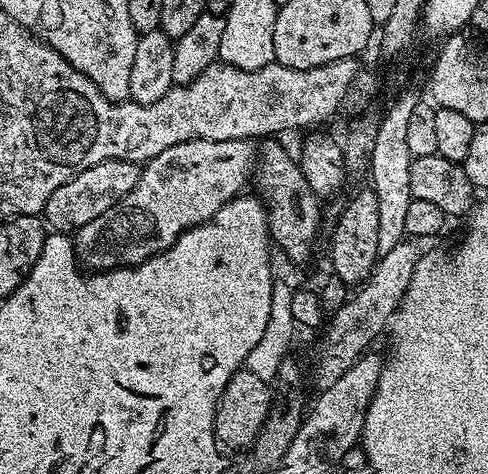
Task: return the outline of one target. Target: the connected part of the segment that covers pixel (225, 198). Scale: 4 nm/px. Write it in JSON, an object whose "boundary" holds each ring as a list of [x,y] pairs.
{"boundary":[[[192,140],[163,150],[163,154],[141,168],[141,177],[139,182],[135,182],[135,190],[131,190],[131,194],[107,210],[107,214],[99,214],[95,222],[87,222],[87,226],[80,228],[72,237],[78,261],[86,269],[109,272],[112,268],[133,268],[167,251],[184,232],[209,223],[224,204],[246,191],[245,183],[248,180],[250,183],[259,155],[258,149],[253,146],[248,140]]]}

